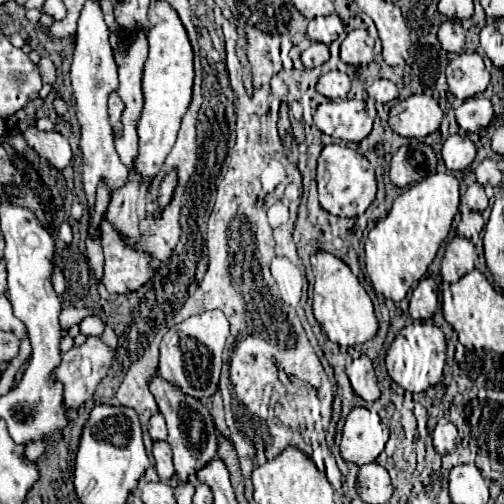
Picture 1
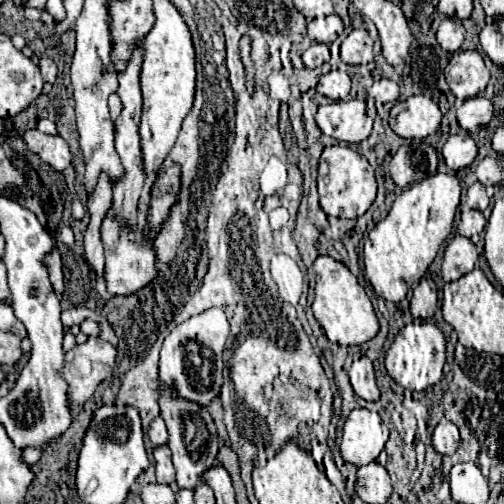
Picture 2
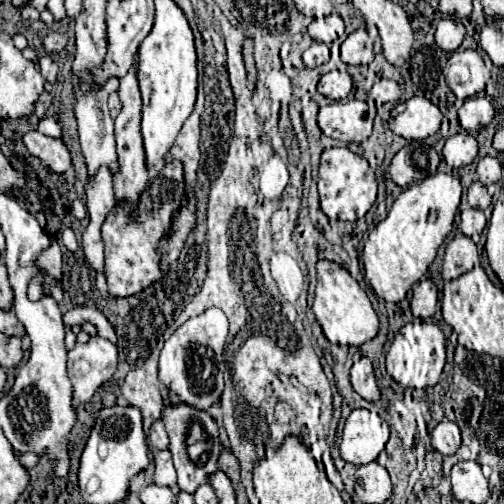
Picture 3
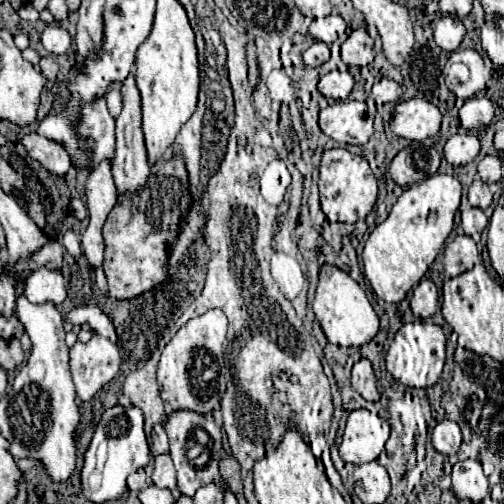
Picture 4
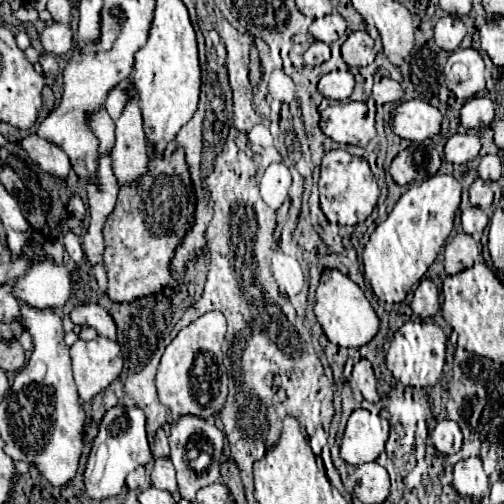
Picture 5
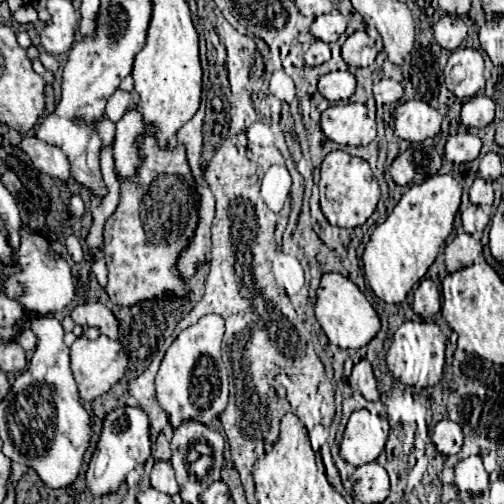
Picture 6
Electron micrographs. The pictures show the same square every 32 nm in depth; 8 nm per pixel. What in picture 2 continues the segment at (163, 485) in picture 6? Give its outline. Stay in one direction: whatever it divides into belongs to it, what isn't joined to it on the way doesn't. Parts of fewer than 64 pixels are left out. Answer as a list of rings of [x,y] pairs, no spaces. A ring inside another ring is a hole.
[[[168,446],[156,448],[154,450],[154,460],[156,460],[156,482],[172,486],[176,482],[176,470],[172,466],[170,448]]]

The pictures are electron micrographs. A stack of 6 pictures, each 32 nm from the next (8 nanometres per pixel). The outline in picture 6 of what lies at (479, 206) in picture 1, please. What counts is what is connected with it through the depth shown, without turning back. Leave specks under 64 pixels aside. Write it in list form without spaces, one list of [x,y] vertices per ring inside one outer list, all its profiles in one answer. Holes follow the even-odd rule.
[[[478,176],[470,188],[470,202],[478,204],[478,206],[490,206],[494,200],[494,188],[490,180],[484,180],[482,176]]]

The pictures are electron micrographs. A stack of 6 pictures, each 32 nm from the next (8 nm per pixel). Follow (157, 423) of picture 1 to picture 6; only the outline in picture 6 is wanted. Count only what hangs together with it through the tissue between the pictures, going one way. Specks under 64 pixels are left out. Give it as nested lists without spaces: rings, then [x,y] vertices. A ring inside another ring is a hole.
[[[160,434],[156,444],[152,446],[152,456],[158,462],[168,462],[170,460],[170,446],[168,446],[168,440],[166,440],[164,434]]]

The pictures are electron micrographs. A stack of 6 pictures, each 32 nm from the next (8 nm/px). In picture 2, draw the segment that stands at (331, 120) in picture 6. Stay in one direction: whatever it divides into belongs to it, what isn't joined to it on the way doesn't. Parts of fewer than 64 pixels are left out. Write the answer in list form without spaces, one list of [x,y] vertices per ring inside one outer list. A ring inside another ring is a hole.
[[[348,100],[320,106],[316,112],[318,128],[336,140],[360,144],[372,132],[372,120],[366,112],[366,102]]]

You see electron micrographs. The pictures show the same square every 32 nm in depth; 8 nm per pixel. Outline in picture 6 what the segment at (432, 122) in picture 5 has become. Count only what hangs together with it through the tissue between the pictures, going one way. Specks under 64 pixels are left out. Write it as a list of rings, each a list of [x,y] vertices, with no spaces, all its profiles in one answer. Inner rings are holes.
[[[422,100],[400,104],[394,112],[394,134],[408,142],[422,142],[440,132],[442,116]]]

